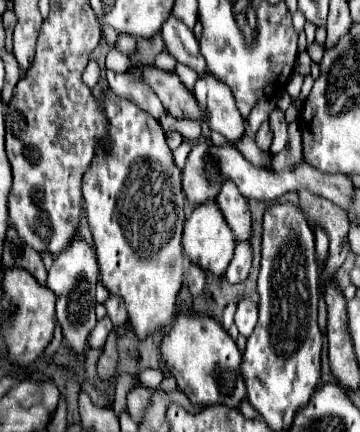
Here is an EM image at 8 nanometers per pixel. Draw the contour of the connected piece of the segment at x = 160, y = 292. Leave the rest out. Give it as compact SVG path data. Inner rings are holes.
M110 88L102 90L100 102L110 126L106 146L96 150L84 174L84 210L100 264L100 280L110 294L124 298L128 320L136 336L144 338L172 320L176 296L184 282L182 228L186 194L182 190L182 170L174 162L158 120L136 102L116 96Z

